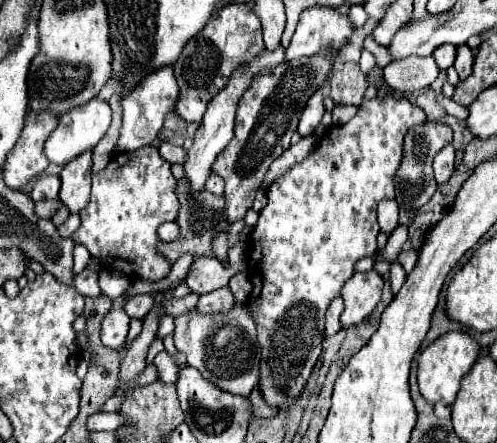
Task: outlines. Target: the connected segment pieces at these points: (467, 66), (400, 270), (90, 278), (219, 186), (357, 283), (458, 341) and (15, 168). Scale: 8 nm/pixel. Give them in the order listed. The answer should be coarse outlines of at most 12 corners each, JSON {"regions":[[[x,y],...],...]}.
{"regions":[[[468,45],[456,49],[454,69],[460,79],[466,79],[472,71],[474,55]],[[400,263],[390,267],[390,285],[394,295],[406,281],[406,271]],[[98,273],[74,275],[72,287],[84,297],[98,297]],[[210,175],[204,189],[222,197],[222,177]],[[354,273],[342,287],[342,327],[362,323],[382,299],[382,277]],[[450,331],[418,359],[420,393],[452,405],[480,357],[478,341]],[[26,113],[24,133],[4,163],[4,181],[22,189],[46,167],[52,113]]]}

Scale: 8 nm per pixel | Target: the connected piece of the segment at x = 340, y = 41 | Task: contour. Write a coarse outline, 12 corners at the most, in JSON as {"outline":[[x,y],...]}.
{"outline":[[330,7],[300,13],[286,61],[348,43],[352,25]]}

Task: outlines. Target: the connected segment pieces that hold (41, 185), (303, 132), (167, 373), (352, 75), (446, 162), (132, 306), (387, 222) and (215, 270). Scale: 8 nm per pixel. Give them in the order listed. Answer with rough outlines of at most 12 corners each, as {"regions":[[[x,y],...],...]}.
{"regions":[[[42,175],[32,189],[34,201],[58,199],[60,177]],[[322,91],[308,101],[298,133],[308,137],[324,115]],[[166,351],[154,357],[158,377],[176,383],[178,363]],[[358,63],[340,65],[330,79],[330,97],[360,105],[368,89]],[[448,145],[434,157],[436,183],[454,173],[454,149]],[[152,295],[126,301],[124,311],[132,319],[144,319],[154,305]],[[380,201],[378,223],[390,235],[398,225],[396,201]],[[198,257],[186,275],[190,293],[226,287],[234,271],[214,257]]]}

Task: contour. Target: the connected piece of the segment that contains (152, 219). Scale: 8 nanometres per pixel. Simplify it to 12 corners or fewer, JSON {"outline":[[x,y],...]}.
{"outline":[[156,147],[92,177],[72,235],[104,269],[158,283],[176,179]]}

